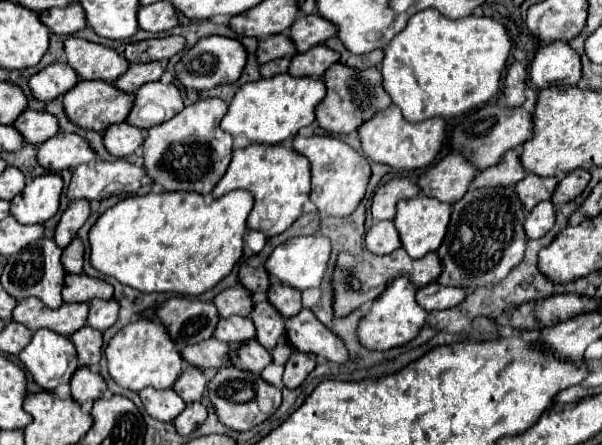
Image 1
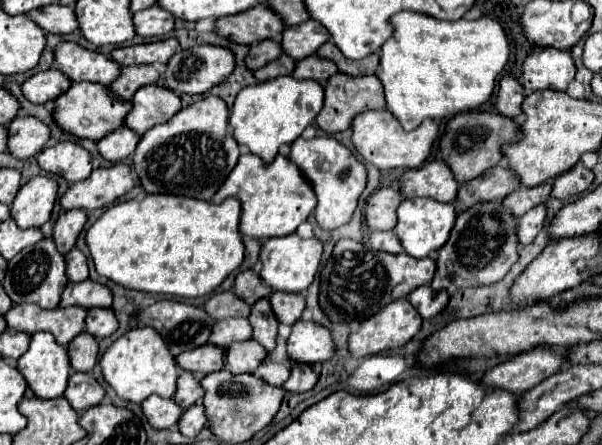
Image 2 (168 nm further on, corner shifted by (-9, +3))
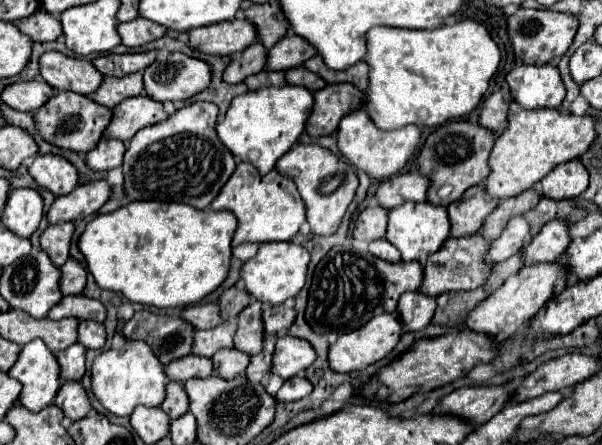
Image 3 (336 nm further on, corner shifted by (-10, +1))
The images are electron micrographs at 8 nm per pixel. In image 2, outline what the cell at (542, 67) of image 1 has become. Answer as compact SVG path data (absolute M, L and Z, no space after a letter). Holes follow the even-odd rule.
M535 48L527 60L523 62L523 74L521 74L521 84L527 92L535 90L567 90L567 84L575 78L575 64L569 52L555 50L555 48Z

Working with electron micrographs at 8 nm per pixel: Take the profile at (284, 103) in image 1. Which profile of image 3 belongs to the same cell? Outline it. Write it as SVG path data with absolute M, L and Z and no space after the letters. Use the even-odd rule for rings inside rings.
M268 86L254 92L236 96L226 112L226 120L216 126L220 140L230 152L244 162L250 162L258 172L266 174L274 168L276 160L286 154L306 128L306 120L314 108L314 94L300 86Z

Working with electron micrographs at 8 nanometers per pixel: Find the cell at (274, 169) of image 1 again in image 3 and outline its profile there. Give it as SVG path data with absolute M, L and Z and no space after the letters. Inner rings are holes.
M240 162L230 176L228 184L222 188L222 192L214 198L214 204L210 204L212 210L230 210L238 218L238 230L234 234L232 244L238 246L242 242L278 242L278 240L290 240L306 222L306 204L296 188L296 184L282 176L278 170L272 170L264 176L258 174L258 170L248 164Z

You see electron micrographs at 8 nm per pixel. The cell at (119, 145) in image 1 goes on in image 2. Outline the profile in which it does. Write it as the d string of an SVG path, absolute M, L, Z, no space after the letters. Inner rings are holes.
M121 126L115 132L111 132L105 138L101 138L97 142L97 150L105 160L119 162L119 160L127 158L135 150L137 142L139 142L137 134L133 130L129 130L127 126Z

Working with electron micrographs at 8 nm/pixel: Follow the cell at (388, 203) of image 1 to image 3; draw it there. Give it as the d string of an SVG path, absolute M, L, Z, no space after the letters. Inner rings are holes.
M368 206L360 212L354 224L354 238L360 240L378 240L386 236L386 224L388 224L388 210L382 206Z

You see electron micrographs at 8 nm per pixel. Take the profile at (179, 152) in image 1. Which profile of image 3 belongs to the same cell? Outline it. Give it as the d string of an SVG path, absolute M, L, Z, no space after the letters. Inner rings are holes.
M194 102L178 112L174 112L162 124L142 128L130 142L124 156L124 190L132 200L162 200L162 202L184 202L198 210L210 206L210 202L218 196L220 188L228 182L236 168L234 154L222 144L216 134L218 106L212 102Z

